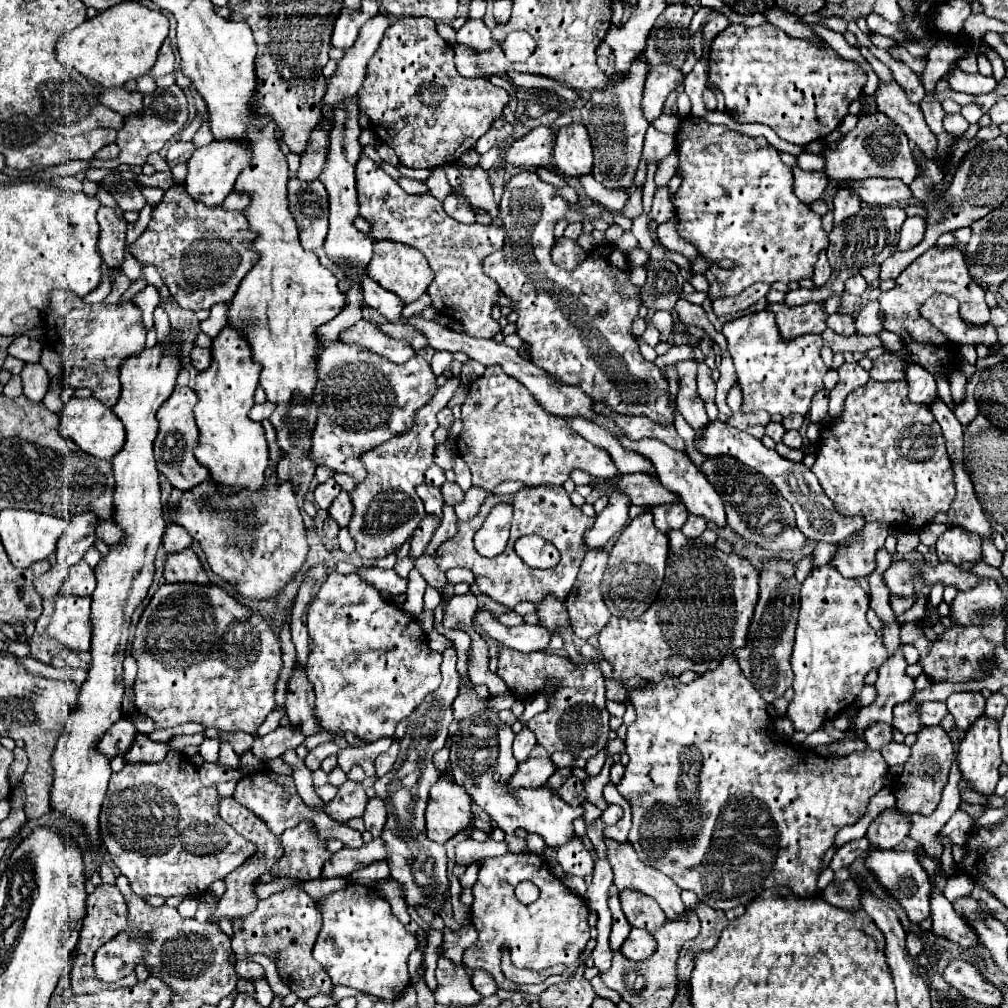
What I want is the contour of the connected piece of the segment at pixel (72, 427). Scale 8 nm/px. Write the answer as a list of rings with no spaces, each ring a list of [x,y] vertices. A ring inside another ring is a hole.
[[[72,397],[66,403],[66,407],[62,411],[62,421],[60,421],[60,435],[72,439],[84,453],[94,455],[98,459],[108,459],[108,461],[124,447],[122,421],[112,413],[110,407],[102,405],[94,397],[88,397],[88,399]]]

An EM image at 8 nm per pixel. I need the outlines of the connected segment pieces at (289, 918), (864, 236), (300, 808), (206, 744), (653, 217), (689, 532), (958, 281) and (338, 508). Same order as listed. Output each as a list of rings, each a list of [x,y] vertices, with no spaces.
[[[288,887],[286,891],[270,895],[266,901],[260,901],[256,911],[248,917],[240,917],[240,921],[232,921],[232,951],[238,957],[248,957],[262,953],[270,957],[288,987],[296,995],[316,995],[316,989],[324,995],[332,993],[332,983],[328,973],[318,965],[312,957],[312,945],[320,931],[320,909],[314,899],[306,895],[298,887]]]
[[[864,207],[858,211],[856,217],[850,217],[848,221],[842,221],[832,229],[830,245],[828,245],[828,261],[832,265],[832,277],[828,283],[832,283],[834,293],[844,291],[844,281],[852,275],[856,275],[862,267],[866,265],[876,265],[878,261],[884,261],[890,255],[890,235],[898,235],[902,223],[906,221],[906,213],[900,207],[888,207],[888,209],[878,209],[874,215],[872,207]]]
[[[262,771],[262,773],[254,773],[254,775],[246,775],[238,785],[236,785],[236,793],[234,799],[248,807],[256,817],[262,817],[262,821],[268,825],[268,829],[274,835],[282,835],[286,829],[296,827],[300,821],[312,821],[316,827],[318,837],[322,839],[340,839],[346,847],[362,847],[362,835],[346,825],[340,825],[336,821],[332,821],[332,817],[328,817],[324,811],[320,809],[310,809],[308,805],[304,805],[304,801],[300,799],[300,795],[296,793],[296,785],[292,781],[292,777],[286,775],[278,775],[272,771]]]
[[[204,739],[202,745],[198,747],[198,751],[202,753],[202,757],[208,763],[214,763],[214,761],[218,760],[218,741],[216,739]]]
[[[658,187],[656,195],[654,195],[654,203],[652,203],[650,215],[648,215],[648,231],[650,231],[650,235],[656,239],[658,225],[666,223],[672,217],[674,217],[674,209],[672,209],[668,187]]]
[[[688,515],[688,521],[686,521],[686,525],[682,527],[682,533],[684,533],[686,537],[690,537],[690,539],[696,539],[696,537],[700,537],[700,535],[704,533],[706,525],[708,525],[706,519],[702,519],[702,517],[694,517],[694,515]]]
[[[932,247],[924,255],[920,255],[900,277],[896,279],[896,287],[892,291],[880,293],[880,313],[882,313],[882,327],[896,333],[904,341],[904,349],[912,355],[908,359],[898,359],[894,353],[890,353],[892,361],[880,361],[876,359],[870,377],[874,381],[906,381],[906,363],[916,363],[928,369],[936,377],[948,379],[952,371],[958,369],[956,361],[956,349],[958,345],[952,343],[944,333],[940,333],[930,321],[926,321],[920,315],[920,307],[932,293],[946,293],[960,301],[960,319],[970,325],[986,325],[990,321],[990,309],[984,301],[984,289],[970,277],[968,267],[962,259],[962,253],[958,249],[940,249]]]
[[[342,491],[336,501],[332,503],[332,507],[328,509],[328,513],[340,523],[340,527],[348,527],[350,519],[352,519],[352,501],[350,495],[346,491]]]

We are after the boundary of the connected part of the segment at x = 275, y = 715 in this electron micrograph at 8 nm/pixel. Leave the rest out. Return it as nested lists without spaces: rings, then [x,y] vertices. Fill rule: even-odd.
[[[274,709],[274,711],[268,715],[268,719],[264,721],[264,725],[258,729],[260,737],[262,737],[262,735],[268,735],[270,731],[274,731],[274,729],[280,725],[280,719],[282,719],[282,715],[284,715],[284,711],[278,711],[278,709]]]

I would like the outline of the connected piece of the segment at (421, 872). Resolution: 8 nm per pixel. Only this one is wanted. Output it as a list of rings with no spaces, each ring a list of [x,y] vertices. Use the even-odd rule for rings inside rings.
[[[446,649],[442,661],[442,683],[436,691],[432,691],[422,705],[414,709],[414,713],[408,717],[408,729],[404,739],[400,741],[400,753],[384,777],[380,777],[374,785],[376,795],[382,797],[382,801],[388,805],[388,821],[380,835],[380,839],[388,847],[388,867],[390,875],[404,887],[404,899],[410,907],[430,907],[434,911],[434,917],[442,911],[446,903],[446,891],[450,887],[450,881],[446,877],[446,849],[444,845],[438,845],[426,837],[426,825],[424,825],[424,811],[428,803],[430,787],[436,783],[436,777],[440,777],[440,771],[434,767],[432,757],[436,751],[444,747],[444,741],[448,737],[448,725],[454,721],[452,717],[452,701],[456,699],[456,693],[460,691],[460,675],[456,671],[456,649]]]

